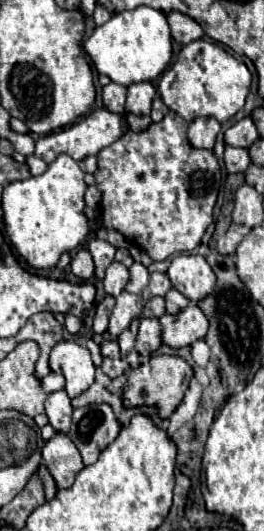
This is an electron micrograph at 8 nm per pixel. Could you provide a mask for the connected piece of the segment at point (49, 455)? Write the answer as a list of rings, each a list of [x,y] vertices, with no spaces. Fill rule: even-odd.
[[[59,433],[45,443],[43,463],[53,475],[59,489],[71,487],[75,481],[75,475],[83,469],[83,461],[77,447],[67,435],[59,435]]]

